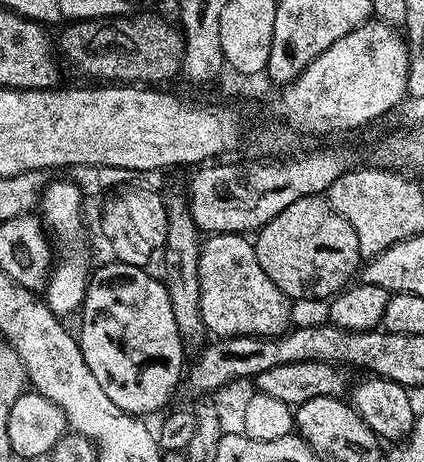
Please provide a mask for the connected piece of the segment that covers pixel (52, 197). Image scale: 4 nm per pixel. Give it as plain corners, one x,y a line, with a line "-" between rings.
49,180
39,197
38,213
51,240
54,264
47,278
46,304
51,313
61,319
79,314
86,295
90,264
88,265
88,229
84,226
84,204
86,198
72,181

